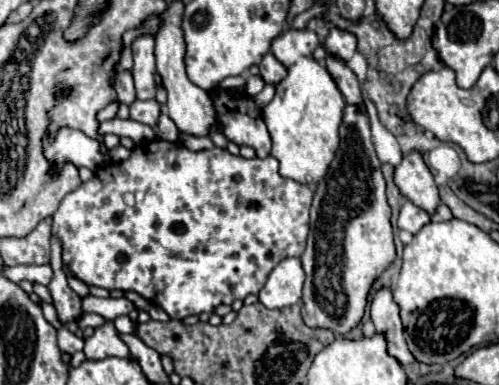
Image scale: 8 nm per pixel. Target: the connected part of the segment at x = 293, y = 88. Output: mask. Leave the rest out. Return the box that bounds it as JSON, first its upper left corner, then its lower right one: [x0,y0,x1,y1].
[262,56,344,182]

